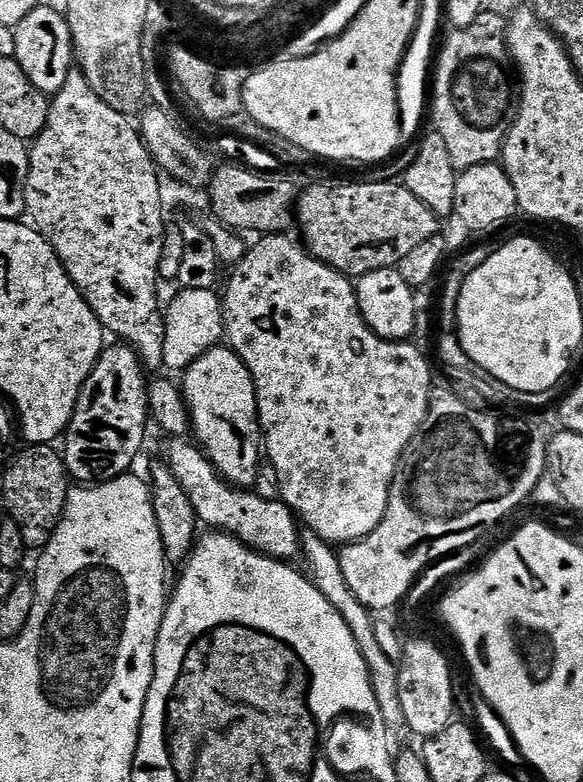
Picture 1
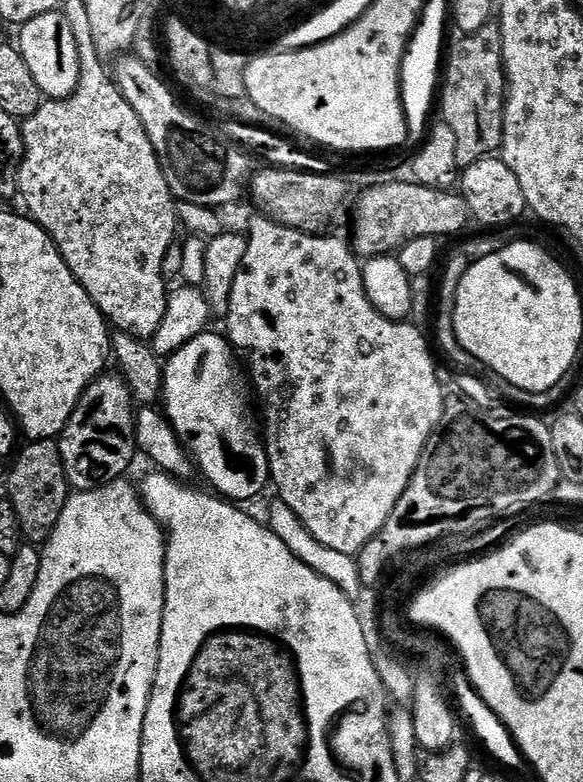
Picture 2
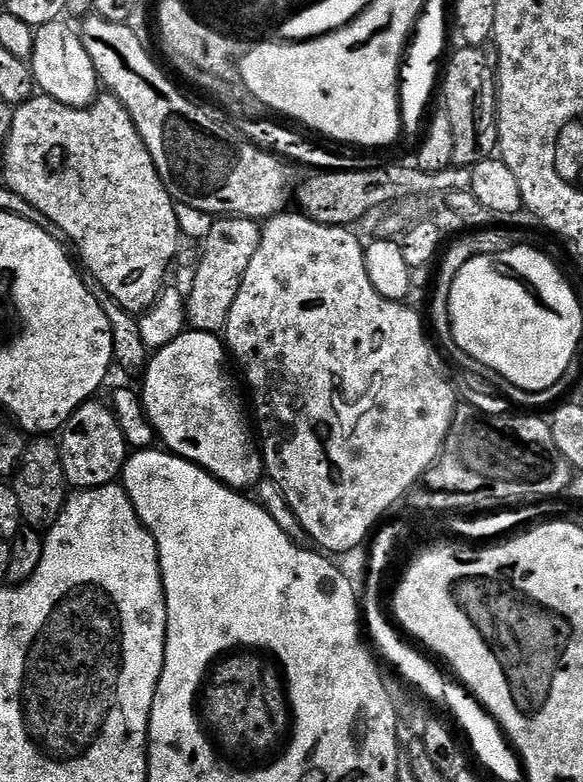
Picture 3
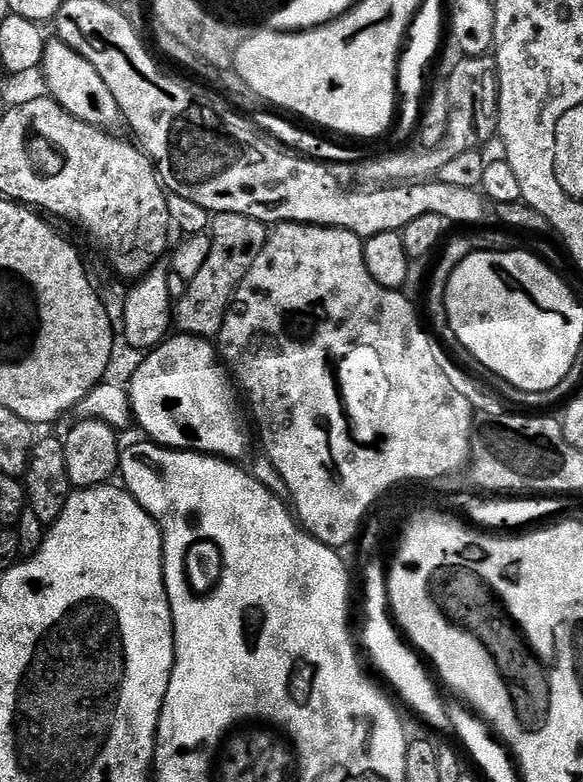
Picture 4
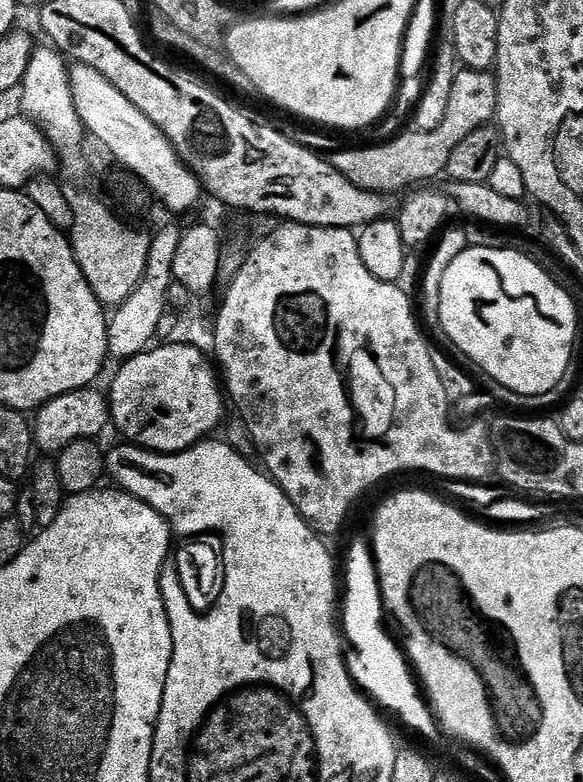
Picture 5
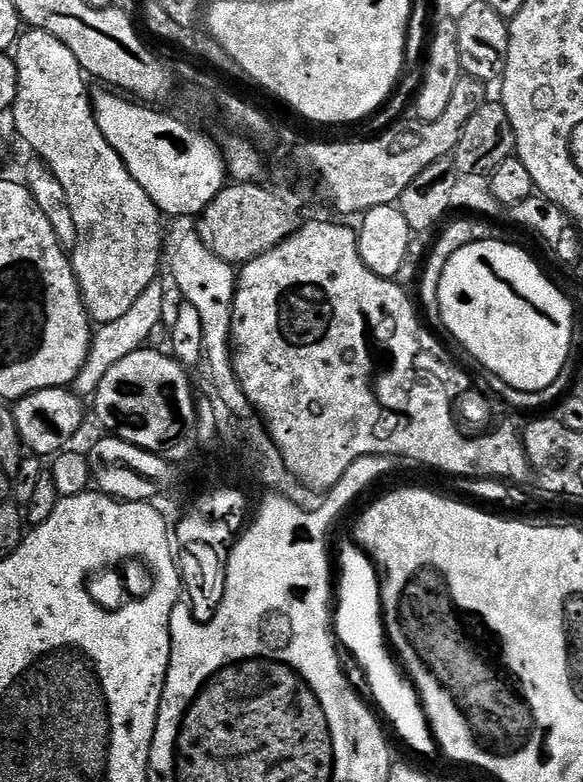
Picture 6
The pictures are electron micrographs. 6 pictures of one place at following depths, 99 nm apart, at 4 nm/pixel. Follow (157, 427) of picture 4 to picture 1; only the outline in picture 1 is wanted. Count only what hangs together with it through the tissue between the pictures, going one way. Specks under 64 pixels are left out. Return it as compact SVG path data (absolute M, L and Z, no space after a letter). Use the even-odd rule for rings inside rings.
M217 346L200 355L182 374L182 391L188 404L190 424L199 445L207 458L230 484L250 488L257 476L260 460L262 464L263 432L257 416L257 394L253 375L235 351L228 346Z

